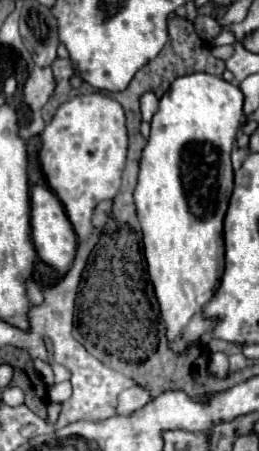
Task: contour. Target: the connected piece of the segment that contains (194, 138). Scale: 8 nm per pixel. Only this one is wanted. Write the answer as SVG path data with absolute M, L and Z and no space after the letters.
M189 74L177 78L171 88L161 96L159 108L151 120L151 136L143 148L139 162L139 182L133 192L137 216L143 230L143 246L149 278L155 286L157 302L167 322L167 338L175 350L199 342L205 332L211 332L215 320L205 320L201 308L213 298L223 272L223 218L227 212L229 196L233 192L231 148L243 118L241 90L211 74Z

